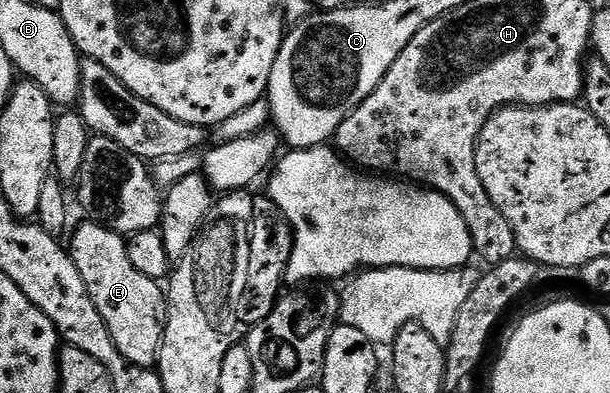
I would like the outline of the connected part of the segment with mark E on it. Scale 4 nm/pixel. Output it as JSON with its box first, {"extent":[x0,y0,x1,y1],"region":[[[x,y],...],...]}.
{"extent":[67,223,166,368],"region":[[[84,223],[74,230],[73,241],[67,244],[75,270],[79,270],[83,286],[87,286],[91,302],[95,302],[95,310],[99,310],[115,346],[119,346],[119,354],[123,354],[127,362],[135,362],[135,366],[153,368],[165,333],[166,293],[158,281],[135,270],[131,258],[127,258],[126,237],[101,224]]]}

